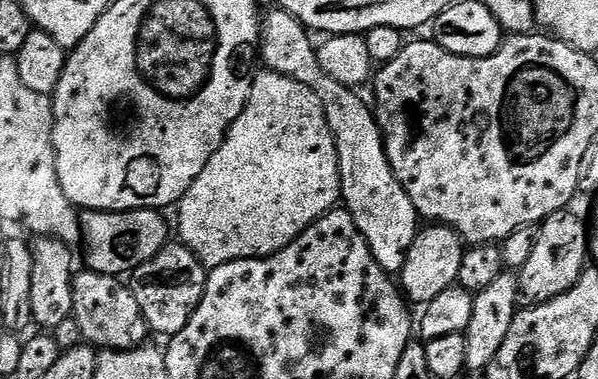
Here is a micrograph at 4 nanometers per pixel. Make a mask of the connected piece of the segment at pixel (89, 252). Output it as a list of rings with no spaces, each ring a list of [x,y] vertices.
[[[82,210],[81,249],[86,249],[86,266],[95,270],[98,276],[112,274],[115,276],[130,276],[146,261],[152,260],[166,247],[172,238],[172,226],[166,223],[165,213],[156,210]]]

